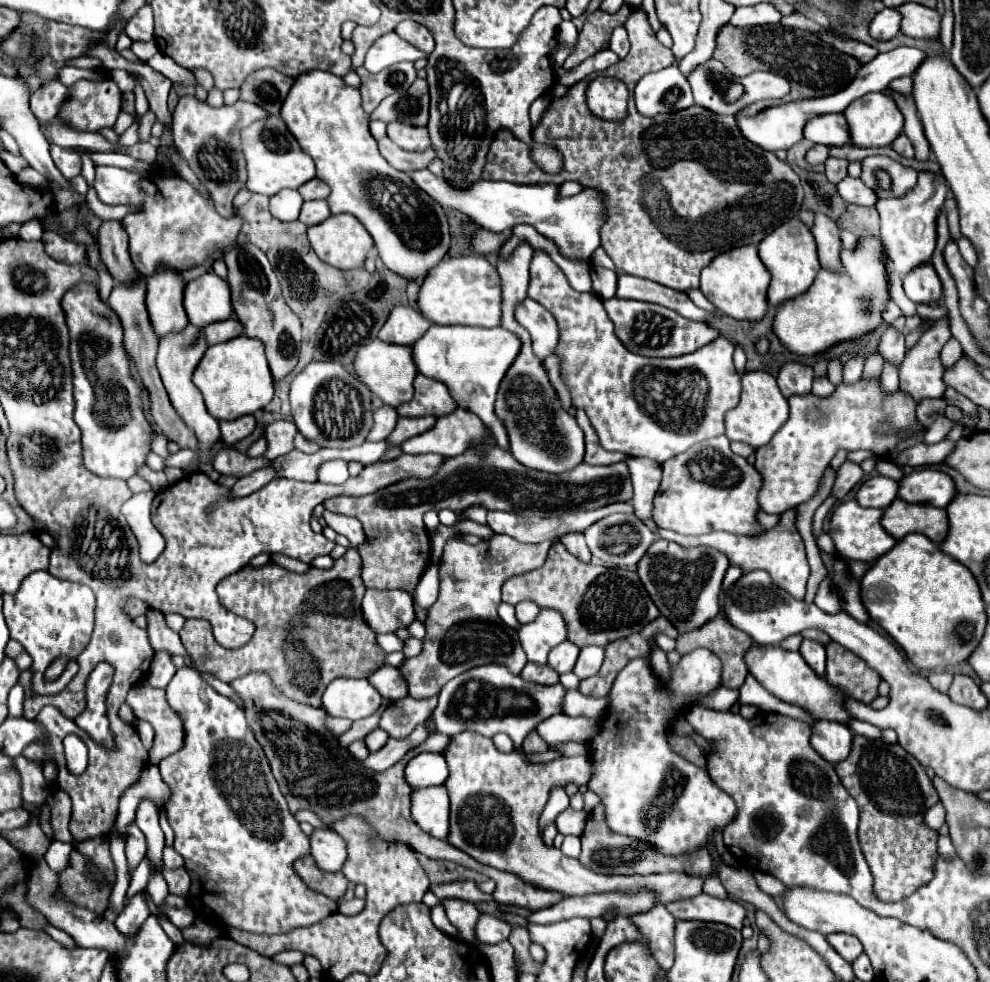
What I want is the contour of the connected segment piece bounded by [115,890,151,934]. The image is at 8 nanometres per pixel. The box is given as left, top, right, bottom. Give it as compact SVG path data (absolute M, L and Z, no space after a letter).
M147 890L137 892L125 906L125 910L119 914L119 918L115 920L115 926L125 932L125 934L135 934L139 930L139 926L143 924L143 920L151 914L149 906L147 906L149 894Z

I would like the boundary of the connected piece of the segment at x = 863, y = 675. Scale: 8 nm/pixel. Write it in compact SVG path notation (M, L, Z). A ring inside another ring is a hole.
M837 642L827 644L827 680L833 686L841 686L859 702L873 702L879 696L877 686L881 676Z

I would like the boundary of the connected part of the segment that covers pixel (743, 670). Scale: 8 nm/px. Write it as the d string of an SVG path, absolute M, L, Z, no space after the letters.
M719 610L719 616L715 616L711 622L707 622L705 626L687 632L683 636L677 638L677 652L681 656L685 656L687 652L693 652L697 648L707 648L713 654L719 656L721 664L723 664L723 674L721 674L721 686L725 688L741 688L745 676L747 676L747 664L745 664L745 650L749 650L753 646L753 640L749 634L743 634L739 628L735 628L733 624L729 624L725 610Z

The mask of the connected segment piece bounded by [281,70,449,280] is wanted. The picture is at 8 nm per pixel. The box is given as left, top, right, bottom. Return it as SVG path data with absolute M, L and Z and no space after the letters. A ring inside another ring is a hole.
M311 70L297 76L283 102L281 118L299 142L301 150L313 158L317 178L331 186L331 194L327 198L331 214L353 214L373 236L379 256L389 270L403 278L417 280L445 258L449 250L449 226L441 204L425 192L419 192L407 172L395 170L381 156L377 140L369 132L369 116L361 108L361 94L357 88L347 86L343 78L333 76L331 72ZM375 178L403 182L413 192L413 202L405 202L409 206L397 206L395 210L373 204L367 182Z

